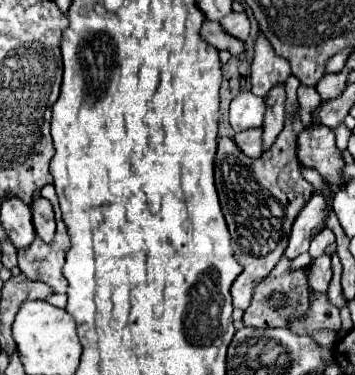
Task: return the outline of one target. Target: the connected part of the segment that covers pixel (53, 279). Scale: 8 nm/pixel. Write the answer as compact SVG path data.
M49 184L41 190L41 196L47 198L53 204L55 210L55 220L57 220L57 236L51 244L45 244L39 240L39 248L31 244L31 248L21 248L19 250L19 268L25 276L31 280L41 280L49 284L55 292L67 292L67 280L63 278L63 264L65 264L65 254L71 248L71 238L67 232L67 226L61 218L59 210L59 198L55 192L55 186Z

